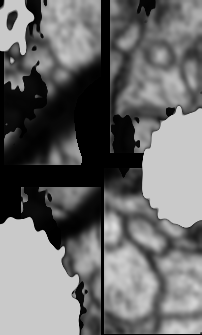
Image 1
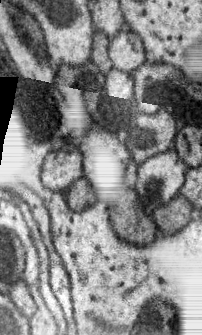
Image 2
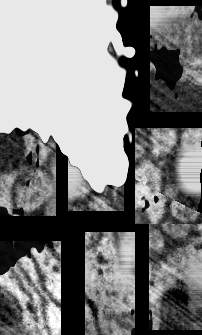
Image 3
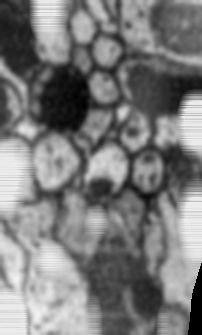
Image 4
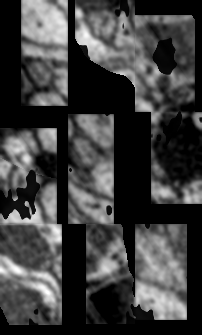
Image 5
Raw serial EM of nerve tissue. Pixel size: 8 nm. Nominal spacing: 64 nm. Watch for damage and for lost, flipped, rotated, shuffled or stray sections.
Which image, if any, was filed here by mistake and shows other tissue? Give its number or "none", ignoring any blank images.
1

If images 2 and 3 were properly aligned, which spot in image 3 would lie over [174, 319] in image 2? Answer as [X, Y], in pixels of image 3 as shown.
[200, 314]

